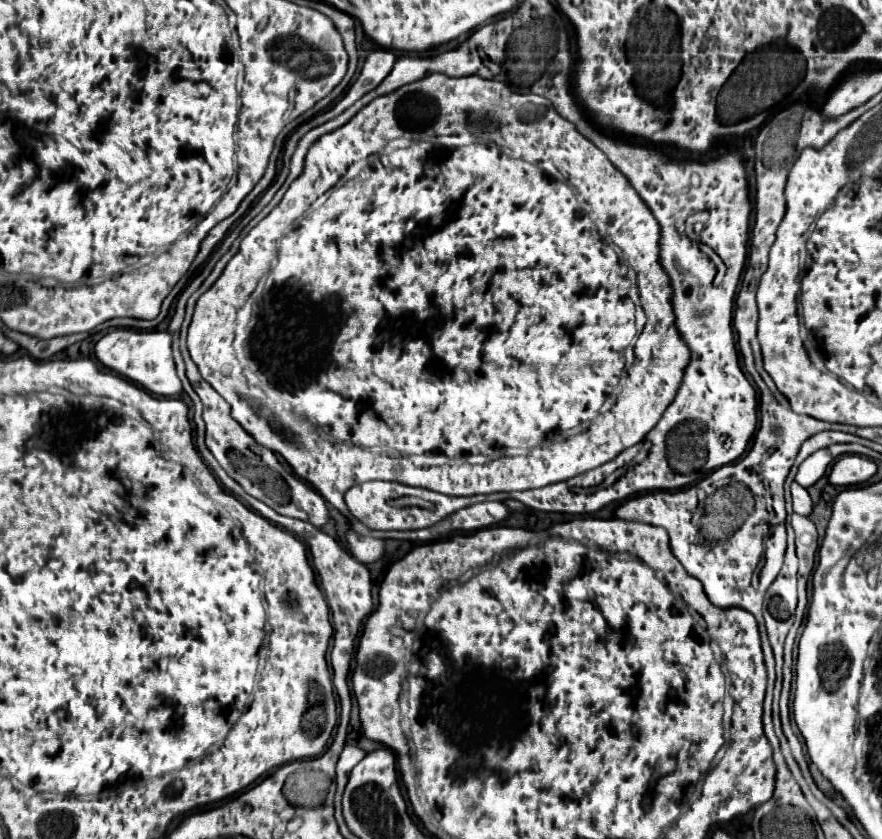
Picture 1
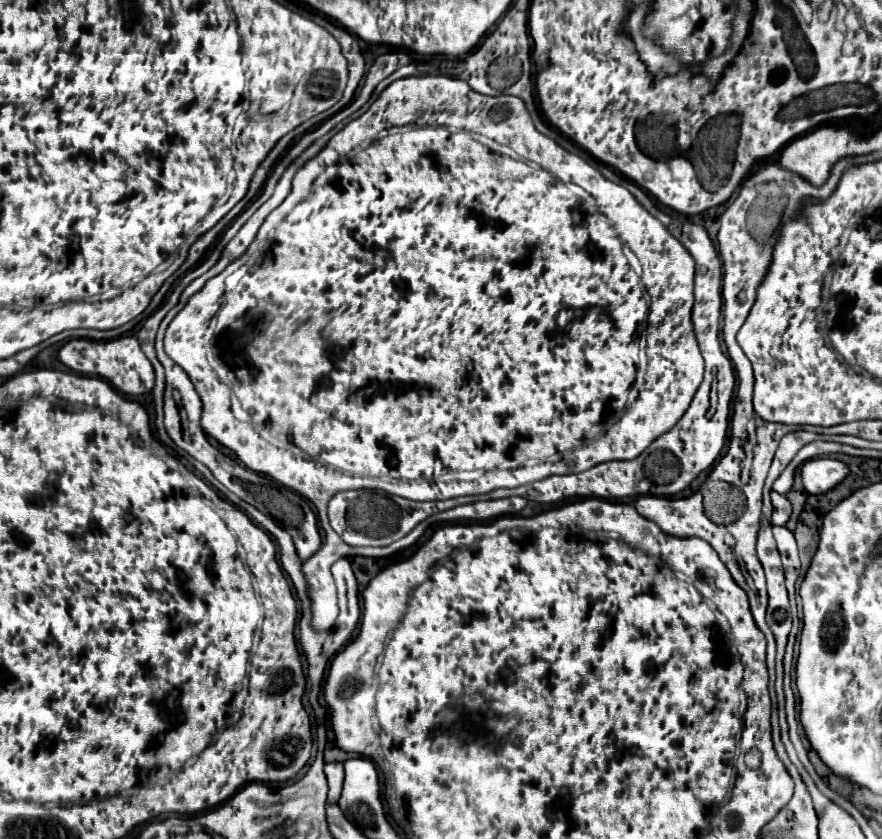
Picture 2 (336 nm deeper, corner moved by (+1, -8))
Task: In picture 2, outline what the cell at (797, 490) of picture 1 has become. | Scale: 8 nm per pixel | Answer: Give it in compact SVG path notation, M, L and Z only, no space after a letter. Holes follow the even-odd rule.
M772 492L772 504L774 504L774 514L772 514L772 524L784 526L792 514L792 504L784 494Z

